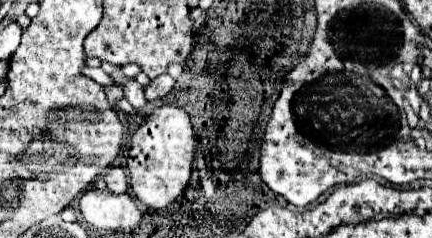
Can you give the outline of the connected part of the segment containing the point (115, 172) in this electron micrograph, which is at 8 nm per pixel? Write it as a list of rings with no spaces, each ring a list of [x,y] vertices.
[[[112,167],[106,173],[104,181],[106,181],[106,185],[108,185],[108,189],[112,193],[126,193],[128,191],[128,177],[126,177],[126,173],[124,173],[122,167]]]

